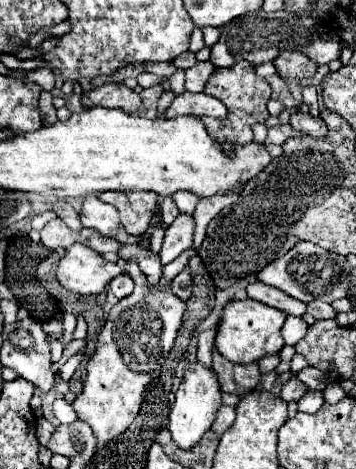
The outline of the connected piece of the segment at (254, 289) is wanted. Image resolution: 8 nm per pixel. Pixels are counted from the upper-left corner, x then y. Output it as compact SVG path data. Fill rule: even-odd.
M255 281L251 285L247 285L247 293L251 299L255 301L261 301L269 307L275 307L275 309L281 309L289 315L303 315L305 313L305 303L297 303L297 299L289 299L289 295L285 295L283 291L277 291L275 287L269 287L261 281Z

